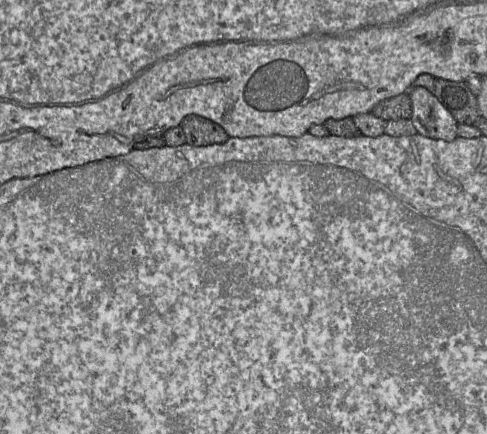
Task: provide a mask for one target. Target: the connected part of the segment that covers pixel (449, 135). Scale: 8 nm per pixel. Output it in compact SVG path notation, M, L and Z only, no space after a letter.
M412 87L407 93L412 101L410 119L419 135L444 141L458 137L458 122L433 93L425 87Z

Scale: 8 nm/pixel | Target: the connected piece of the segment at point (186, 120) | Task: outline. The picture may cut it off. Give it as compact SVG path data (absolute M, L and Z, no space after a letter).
M188 115L183 118L180 127L186 136L185 144L191 146L216 145L230 140L227 134L208 118Z

